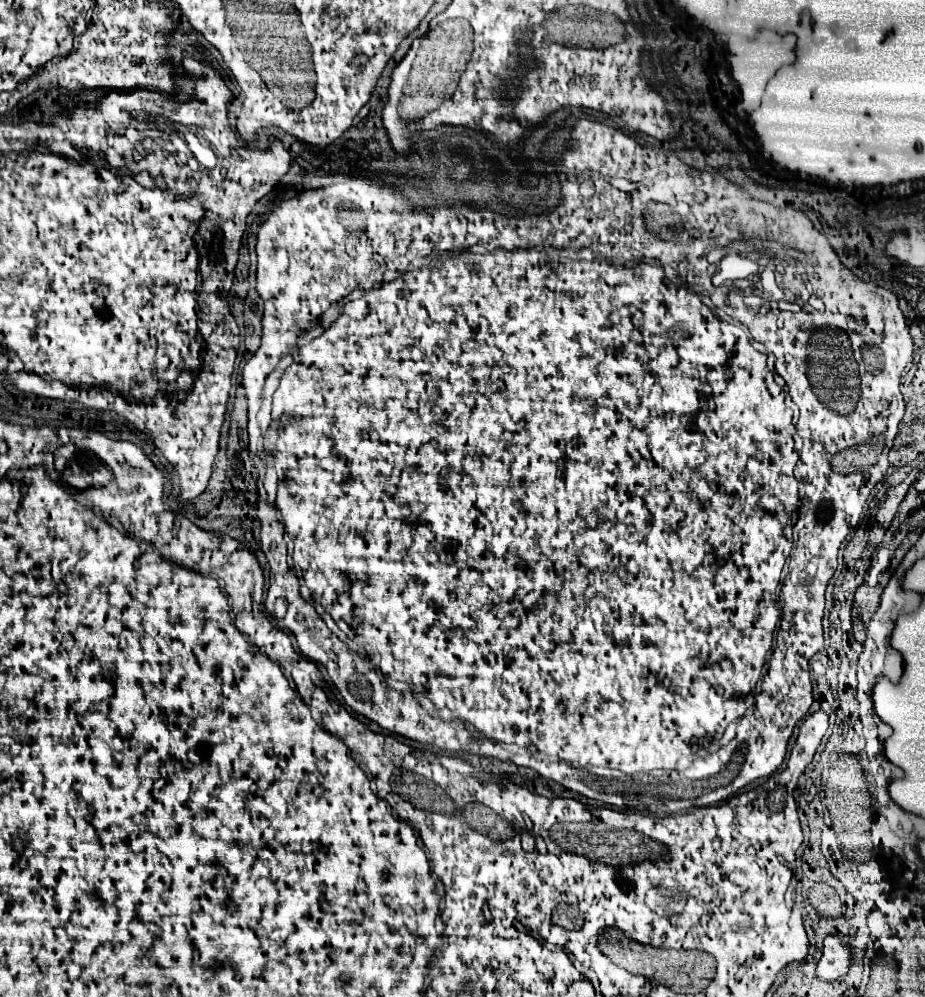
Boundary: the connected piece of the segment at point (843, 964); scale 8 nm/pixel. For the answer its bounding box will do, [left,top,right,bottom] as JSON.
[817,937,849,981]

